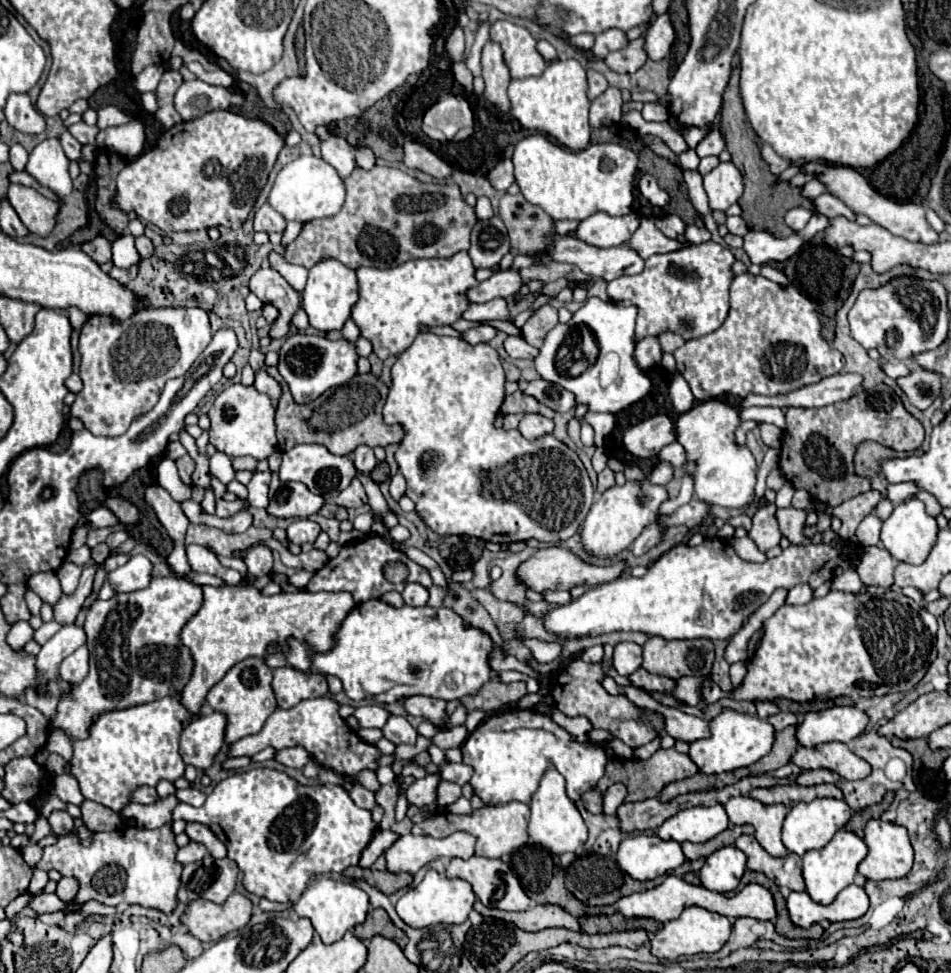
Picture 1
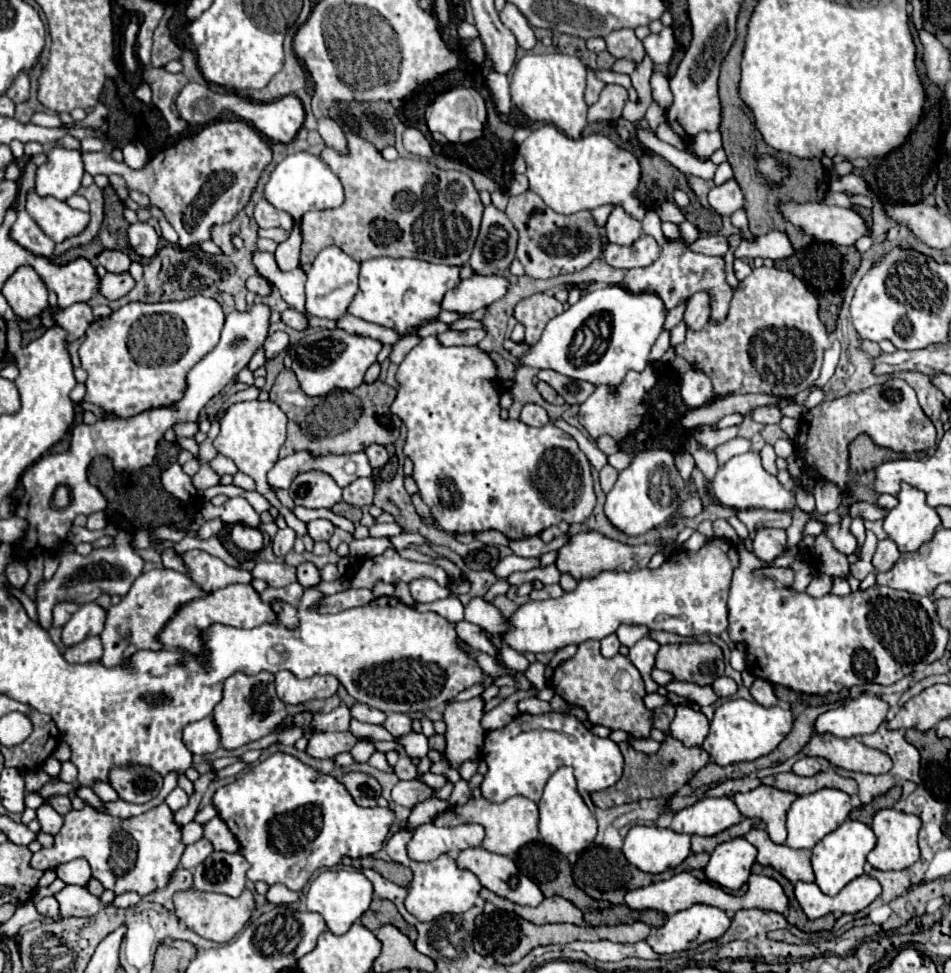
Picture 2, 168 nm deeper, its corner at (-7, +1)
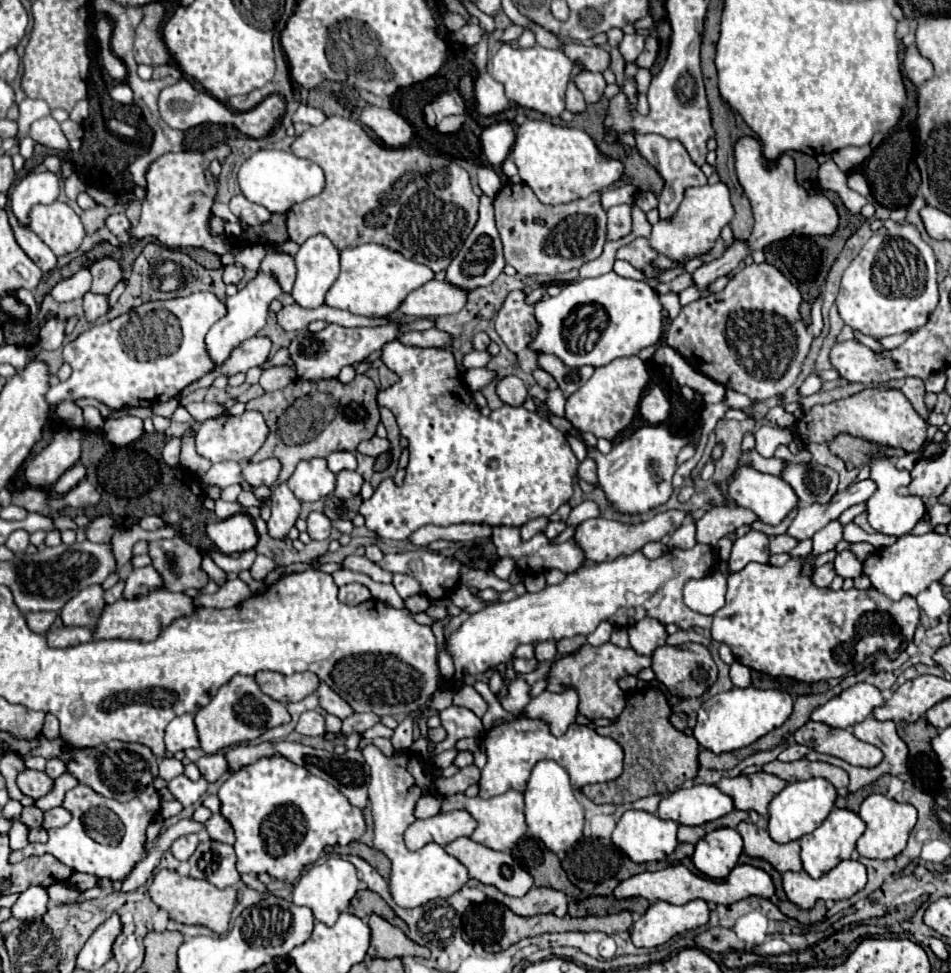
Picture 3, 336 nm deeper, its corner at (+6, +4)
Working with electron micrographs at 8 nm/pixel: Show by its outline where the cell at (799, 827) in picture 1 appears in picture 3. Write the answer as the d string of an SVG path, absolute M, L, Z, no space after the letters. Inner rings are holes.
M809 778L803 782L787 784L769 804L769 834L775 842L787 844L793 840L799 840L805 834L811 834L815 828L821 826L821 822L829 816L829 812L835 806L837 790L827 782L825 778Z

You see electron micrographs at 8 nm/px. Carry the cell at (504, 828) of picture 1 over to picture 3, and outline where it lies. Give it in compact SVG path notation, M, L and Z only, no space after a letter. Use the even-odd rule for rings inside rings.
M509 790L505 794L499 794L499 796L493 796L493 798L467 798L465 794L453 794L453 796L447 796L443 798L443 806L441 806L441 812L447 814L447 812L453 812L453 810L465 810L469 812L475 820L477 820L477 828L475 832L471 834L471 838L491 850L511 850L517 840L527 832L527 826L523 824L525 822L525 804L523 804L523 794L521 792L515 792L515 790Z

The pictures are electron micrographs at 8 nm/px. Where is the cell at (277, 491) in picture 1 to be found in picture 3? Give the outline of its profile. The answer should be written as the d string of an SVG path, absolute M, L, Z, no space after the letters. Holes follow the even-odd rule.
M323 458L303 460L285 482L301 502L317 502L335 490L335 474L327 470Z

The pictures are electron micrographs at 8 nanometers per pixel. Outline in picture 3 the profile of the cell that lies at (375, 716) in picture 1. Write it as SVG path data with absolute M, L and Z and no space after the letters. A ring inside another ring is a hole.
M321 682L321 686L319 686L317 692L319 692L319 704L321 704L321 708L323 708L325 712L335 714L335 716L341 718L341 720L353 714L353 708L351 708L343 698L339 698L325 682Z

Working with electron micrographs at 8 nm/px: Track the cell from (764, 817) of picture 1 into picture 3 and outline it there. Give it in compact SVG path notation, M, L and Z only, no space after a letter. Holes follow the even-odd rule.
M755 772L751 776L721 778L717 788L733 798L737 810L755 810L761 818L767 820L767 806L775 794L783 790L785 782L773 774Z

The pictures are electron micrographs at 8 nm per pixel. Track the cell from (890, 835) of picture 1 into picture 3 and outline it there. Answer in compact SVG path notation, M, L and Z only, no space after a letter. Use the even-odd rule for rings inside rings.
M871 794L859 810L861 820L867 824L867 830L857 840L857 852L863 858L875 858L875 860L889 860L895 858L907 844L909 832L917 822L917 810L911 804L899 804L895 800L889 800L883 794Z

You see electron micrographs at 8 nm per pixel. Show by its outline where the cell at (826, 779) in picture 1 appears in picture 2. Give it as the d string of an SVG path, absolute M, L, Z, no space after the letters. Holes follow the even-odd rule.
M802 757L792 767L792 771L796 775L802 775L802 777L812 777L818 771L828 771L828 769L830 769L830 763L822 757Z

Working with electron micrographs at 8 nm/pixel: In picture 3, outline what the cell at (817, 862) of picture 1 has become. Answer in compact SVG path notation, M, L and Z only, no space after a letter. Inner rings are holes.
M833 808L831 814L825 818L825 822L813 830L811 834L805 834L799 842L801 842L801 862L803 862L803 870L811 876L811 878L821 878L823 874L827 874L829 870L833 870L839 862L849 860L851 852L855 850L855 842L859 840L859 836L865 832L865 822L851 810L841 810L841 808Z

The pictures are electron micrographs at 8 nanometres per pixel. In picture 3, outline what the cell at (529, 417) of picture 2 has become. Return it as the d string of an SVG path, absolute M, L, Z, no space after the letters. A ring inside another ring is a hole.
M507 376L497 382L497 396L509 406L523 406L527 398L527 388L517 376Z

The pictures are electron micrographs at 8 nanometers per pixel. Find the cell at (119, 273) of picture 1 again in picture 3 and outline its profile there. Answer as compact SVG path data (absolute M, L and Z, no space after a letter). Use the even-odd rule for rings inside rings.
M87 292L85 294L85 316L89 320L95 320L99 316L103 316L107 310L109 310L109 296L107 294L95 294L95 292Z

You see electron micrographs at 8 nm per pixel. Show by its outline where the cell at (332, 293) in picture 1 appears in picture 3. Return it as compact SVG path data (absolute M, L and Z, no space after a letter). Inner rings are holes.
M323 234L311 236L295 254L297 280L293 300L303 308L319 308L325 304L325 294L339 278L339 252Z

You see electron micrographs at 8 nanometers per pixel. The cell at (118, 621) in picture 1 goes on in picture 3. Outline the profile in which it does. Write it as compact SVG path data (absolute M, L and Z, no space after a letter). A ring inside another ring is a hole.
M152 565L135 568L125 580L123 598L133 600L139 596L147 596L159 588L165 588L165 582L163 582L161 574Z

